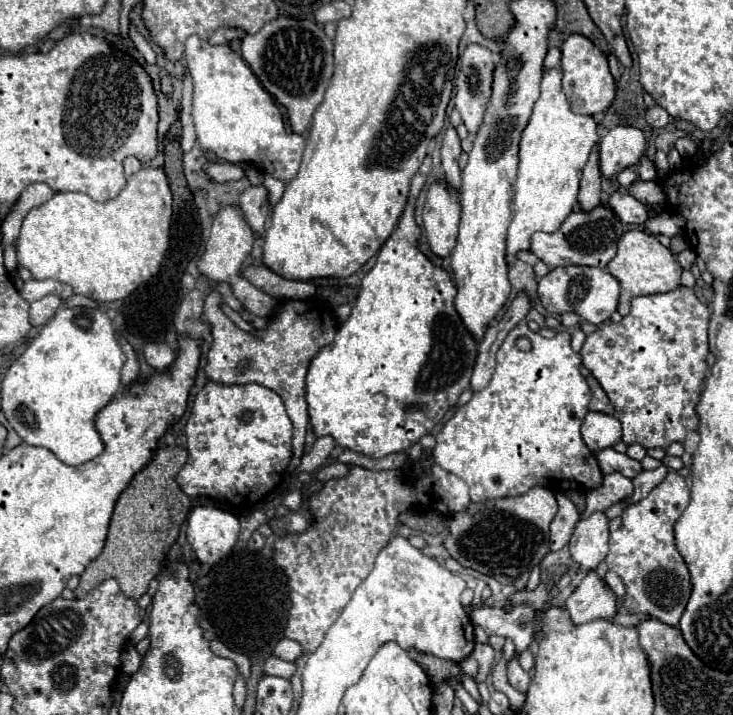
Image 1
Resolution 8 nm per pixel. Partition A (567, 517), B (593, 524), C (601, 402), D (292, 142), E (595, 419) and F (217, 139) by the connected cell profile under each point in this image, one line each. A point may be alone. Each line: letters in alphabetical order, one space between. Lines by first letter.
A
B
C
D F
E

